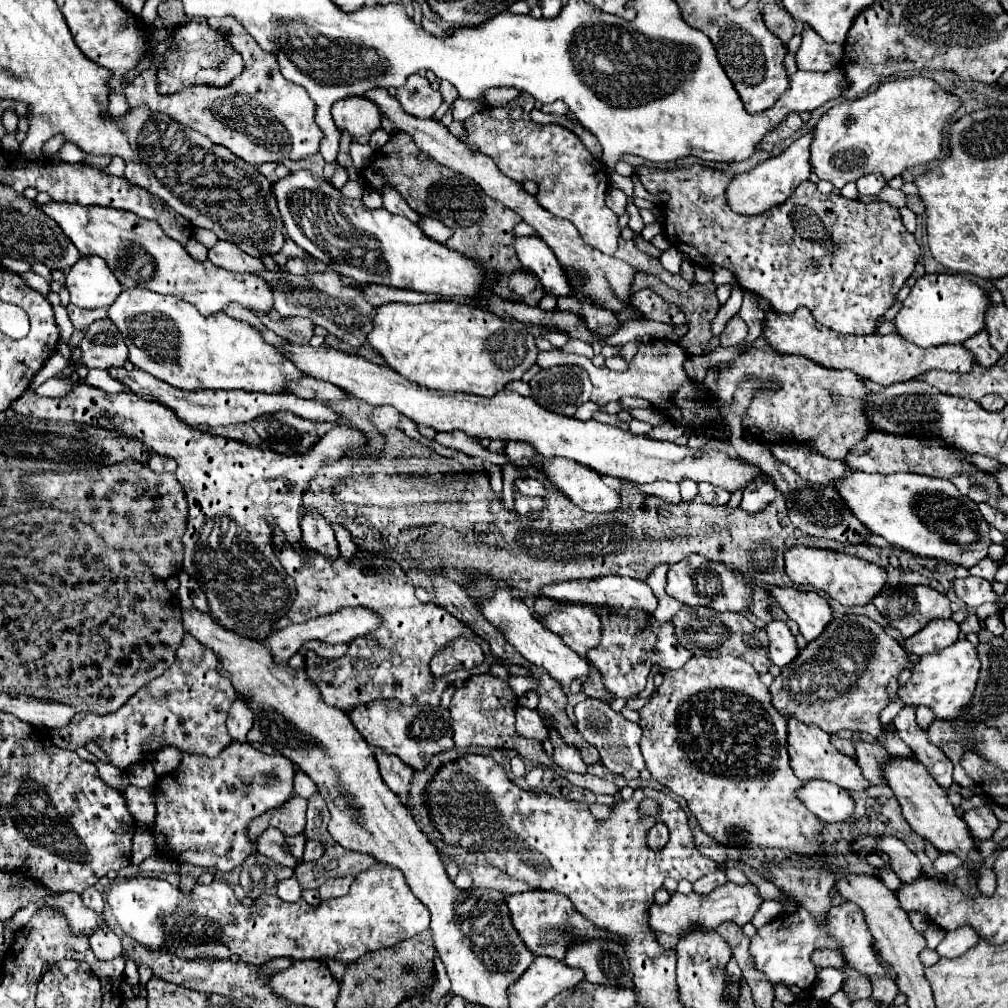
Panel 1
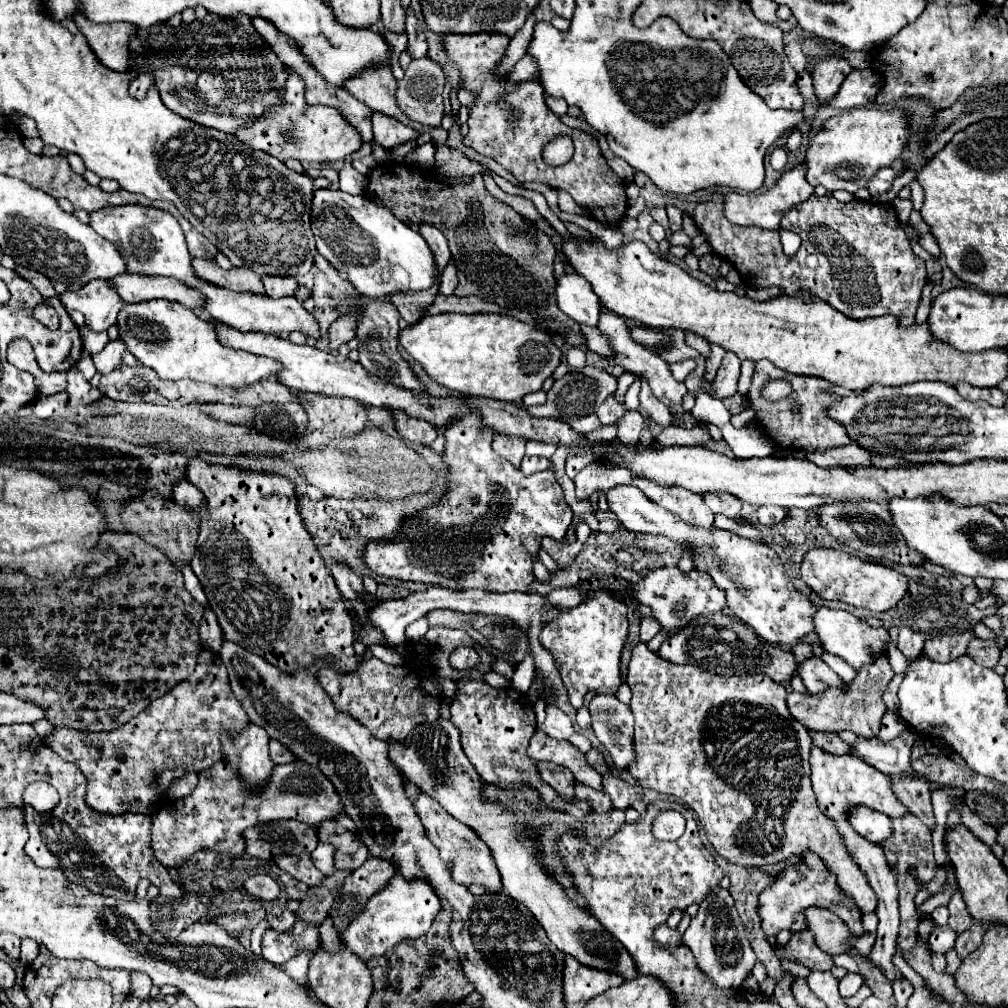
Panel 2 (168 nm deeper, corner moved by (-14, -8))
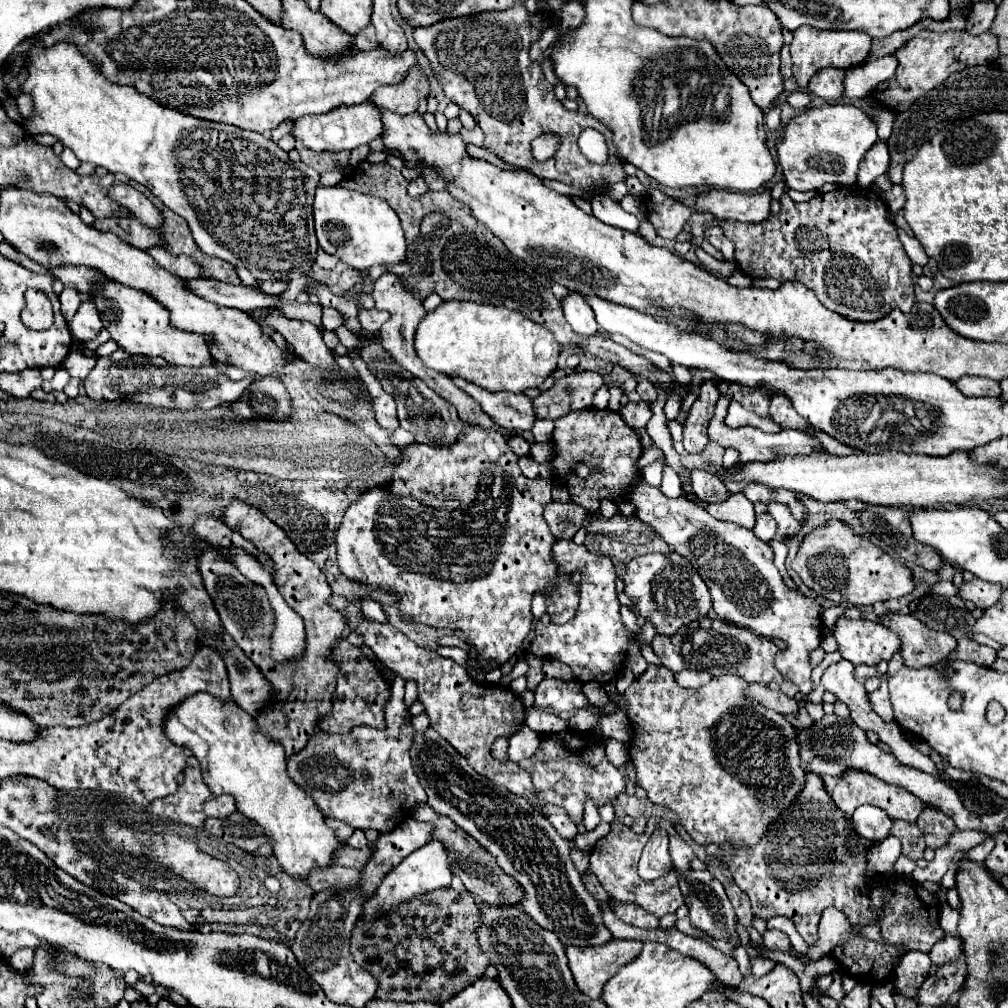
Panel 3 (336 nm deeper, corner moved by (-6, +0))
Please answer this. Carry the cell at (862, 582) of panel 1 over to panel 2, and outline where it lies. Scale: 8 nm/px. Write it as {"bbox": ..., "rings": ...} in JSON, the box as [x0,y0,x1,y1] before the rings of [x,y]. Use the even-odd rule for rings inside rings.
{"bbox":[800,550,908,612],"rings":[[[808,550],[800,568],[802,580],[822,598],[840,600],[858,608],[866,608],[870,612],[886,612],[894,608],[908,590],[908,578],[888,566],[872,564],[860,560],[858,556],[840,552],[840,550]]]}

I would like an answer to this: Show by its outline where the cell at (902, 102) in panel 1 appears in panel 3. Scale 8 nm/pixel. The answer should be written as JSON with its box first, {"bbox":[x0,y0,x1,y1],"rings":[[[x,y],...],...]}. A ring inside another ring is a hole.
{"bbox":[776,104,876,192],"rings":[[[824,104],[794,116],[776,142],[776,150],[788,186],[808,192],[818,190],[824,182],[852,186],[860,160],[876,140],[876,124],[866,112],[852,104]]]}

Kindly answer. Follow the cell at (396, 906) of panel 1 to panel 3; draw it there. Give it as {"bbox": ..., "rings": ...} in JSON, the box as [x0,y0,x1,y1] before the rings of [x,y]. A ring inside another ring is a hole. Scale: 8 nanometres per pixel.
{"bbox":[362,838,454,922],"rings":[[[434,838],[426,846],[422,846],[420,850],[412,852],[410,856],[406,856],[396,868],[392,868],[384,876],[384,880],[378,886],[376,894],[372,896],[372,900],[368,900],[364,904],[364,916],[362,916],[362,920],[364,922],[376,920],[378,918],[378,912],[386,912],[386,910],[390,910],[390,908],[394,908],[394,906],[398,906],[402,902],[408,902],[408,900],[416,898],[416,896],[424,894],[424,892],[446,888],[446,886],[450,886],[452,876],[454,874],[452,874],[452,862],[448,860],[448,852],[446,852],[444,844]]]}

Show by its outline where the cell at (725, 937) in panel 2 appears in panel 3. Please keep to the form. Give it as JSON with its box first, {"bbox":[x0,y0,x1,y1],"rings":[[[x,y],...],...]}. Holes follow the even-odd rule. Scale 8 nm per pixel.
{"bbox":[680,870,738,944],"rings":[[[690,870],[680,878],[680,890],[684,894],[686,906],[690,908],[690,920],[696,928],[704,930],[706,934],[710,934],[714,938],[724,938],[730,944],[736,944],[736,940],[738,940],[738,932],[736,932],[736,924],[734,924],[736,914],[734,914],[734,908],[724,892],[724,886],[720,884],[720,880],[716,880],[708,870]]]}

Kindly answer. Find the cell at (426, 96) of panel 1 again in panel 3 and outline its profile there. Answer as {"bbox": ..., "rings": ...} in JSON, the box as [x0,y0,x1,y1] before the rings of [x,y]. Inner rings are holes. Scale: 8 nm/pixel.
{"bbox":[370,66,428,114],"rings":[[[414,66],[402,84],[376,88],[376,92],[370,96],[370,102],[390,112],[412,114],[418,110],[418,102],[424,96],[428,96],[428,78],[420,66]]]}

